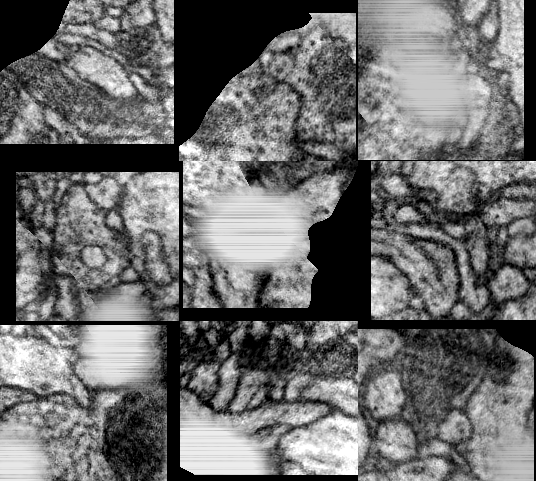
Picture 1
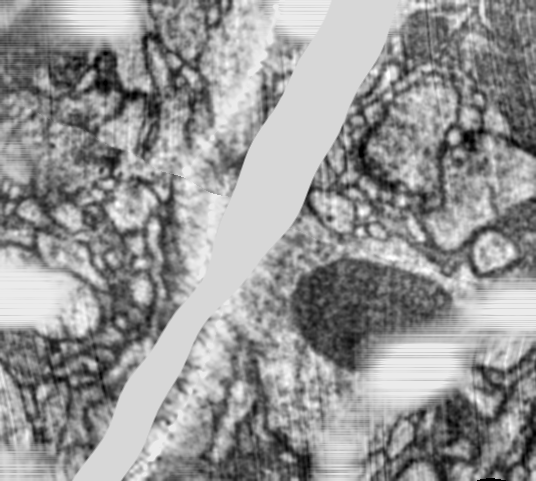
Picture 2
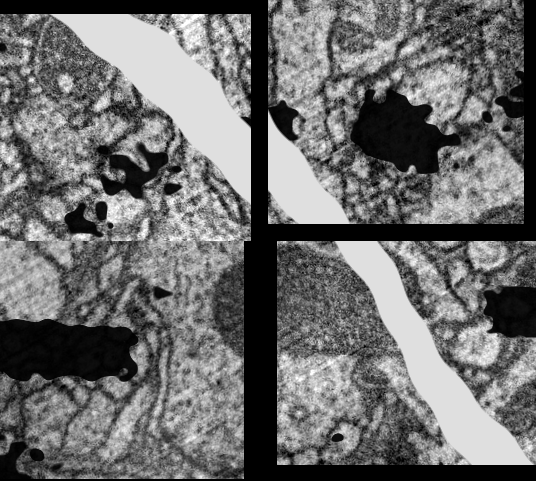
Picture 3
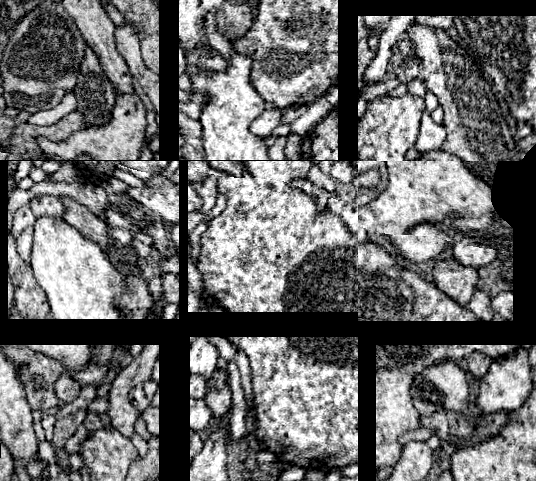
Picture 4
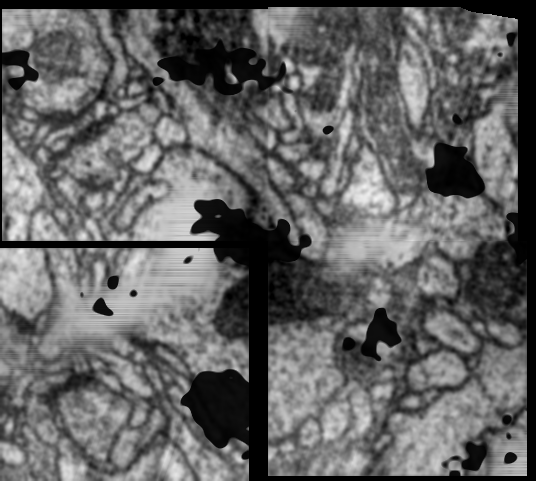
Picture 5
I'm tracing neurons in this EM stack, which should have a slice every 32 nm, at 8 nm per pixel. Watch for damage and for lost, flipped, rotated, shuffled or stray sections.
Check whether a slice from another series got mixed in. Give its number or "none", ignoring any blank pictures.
none

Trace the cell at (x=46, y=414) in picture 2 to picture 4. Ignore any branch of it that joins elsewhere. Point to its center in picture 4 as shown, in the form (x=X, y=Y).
(x=65, y=428)

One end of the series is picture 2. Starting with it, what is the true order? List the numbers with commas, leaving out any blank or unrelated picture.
2, 3, 4, 1, 5

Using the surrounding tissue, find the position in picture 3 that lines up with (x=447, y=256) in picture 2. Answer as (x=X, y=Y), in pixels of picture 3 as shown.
(x=443, y=249)

